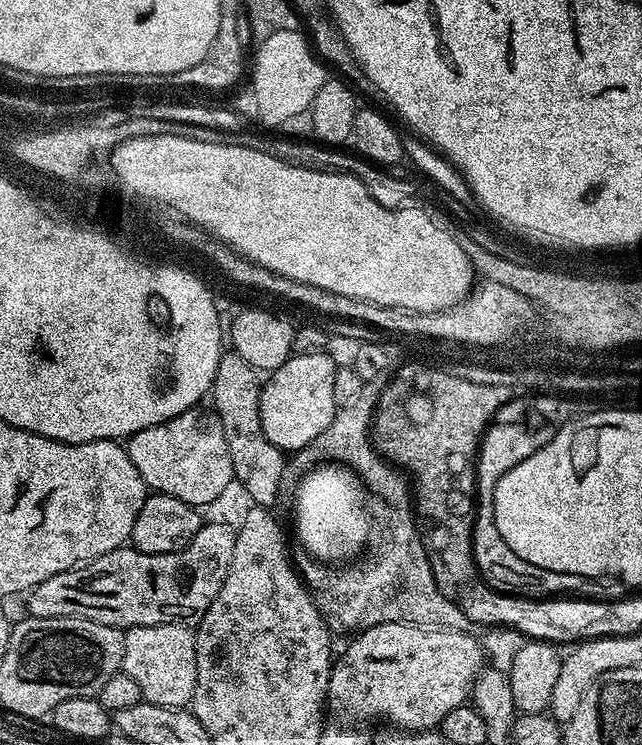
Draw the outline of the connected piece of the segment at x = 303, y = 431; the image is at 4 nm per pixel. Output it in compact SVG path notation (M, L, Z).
M327 351L291 355L263 381L260 390L262 430L281 452L293 454L312 444L335 416L334 374L338 367Z

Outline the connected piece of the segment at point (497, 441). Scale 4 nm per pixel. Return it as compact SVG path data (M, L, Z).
M493 423L484 432L484 436L480 440L480 451L476 457L476 495L474 497L474 519L472 522L472 553L476 559L476 565L480 571L480 577L486 581L492 588L498 589L500 592L506 592L510 596L527 596L529 598L560 598L565 594L576 594L580 587L583 586L585 577L575 572L555 572L554 570L546 570L538 564L531 564L522 558L518 558L518 554L514 554L514 550L510 550L510 546L506 546L506 542L502 542L502 534L498 534L498 526L494 526L494 490L498 486L498 478L502 478L506 464L500 461L500 452L496 448L500 448L504 444L504 440L508 440L510 447L516 451L514 454L516 460L525 460L529 452L537 452L542 443L541 437L531 436L524 429L523 423L518 424L497 424Z

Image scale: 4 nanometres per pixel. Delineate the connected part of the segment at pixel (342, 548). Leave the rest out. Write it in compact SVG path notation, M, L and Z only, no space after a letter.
M330 462L311 469L297 483L297 486L296 526L303 544L301 547L317 560L330 564L340 562L336 560L347 561L361 553L372 534L372 520L369 520L364 506L364 498L366 499L368 493L363 481L351 469Z

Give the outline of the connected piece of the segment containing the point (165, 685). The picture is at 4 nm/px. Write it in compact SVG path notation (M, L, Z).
M187 623L134 626L124 632L123 672L138 682L141 697L149 704L188 708L198 678L196 634Z

